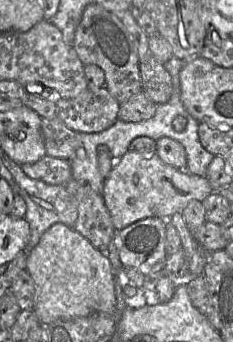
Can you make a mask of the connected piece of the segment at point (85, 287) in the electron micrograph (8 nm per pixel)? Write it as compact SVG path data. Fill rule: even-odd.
M62 223L52 225L28 252L26 270L35 284L34 311L41 325L93 313L117 314L114 279L108 256L72 227Z

